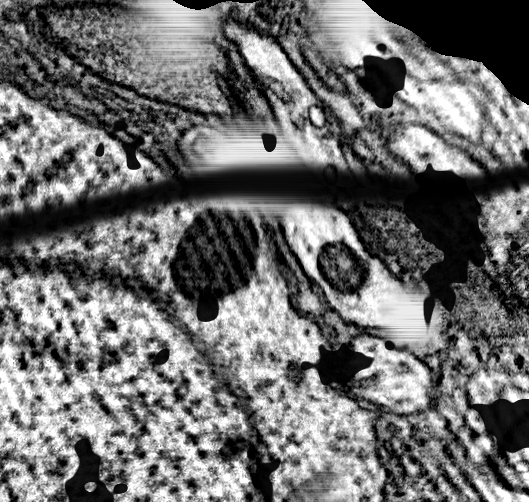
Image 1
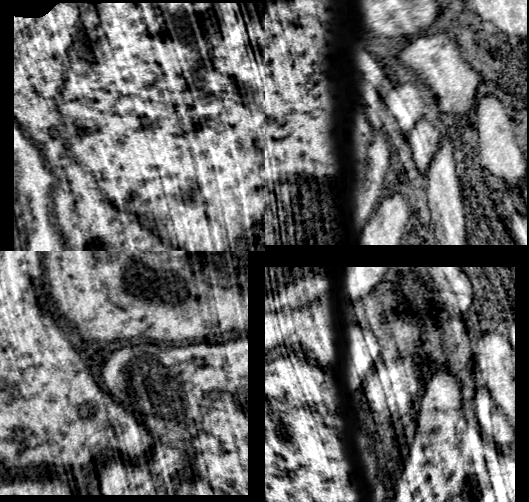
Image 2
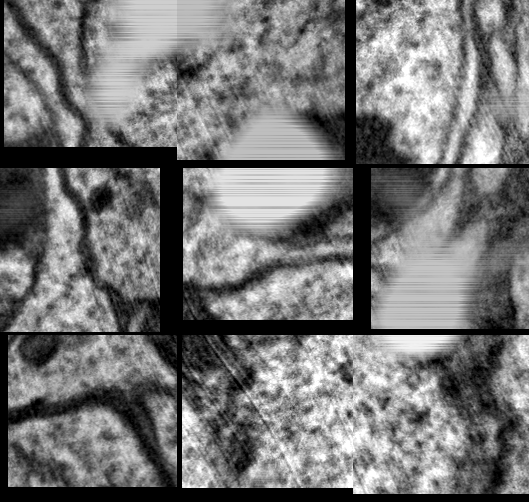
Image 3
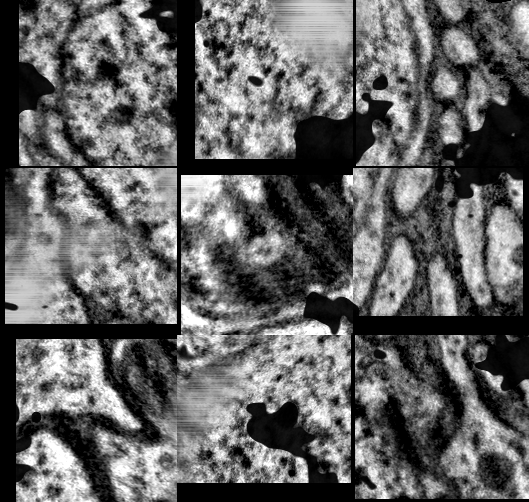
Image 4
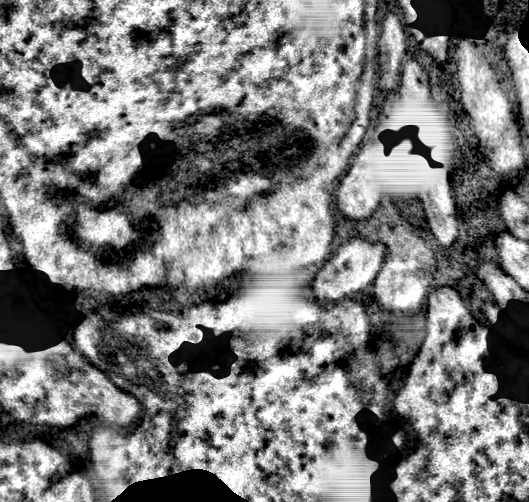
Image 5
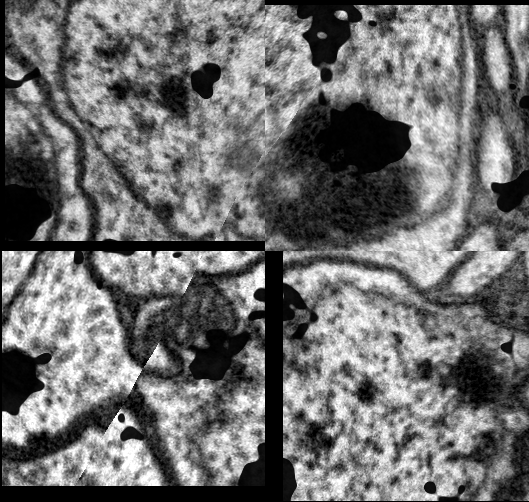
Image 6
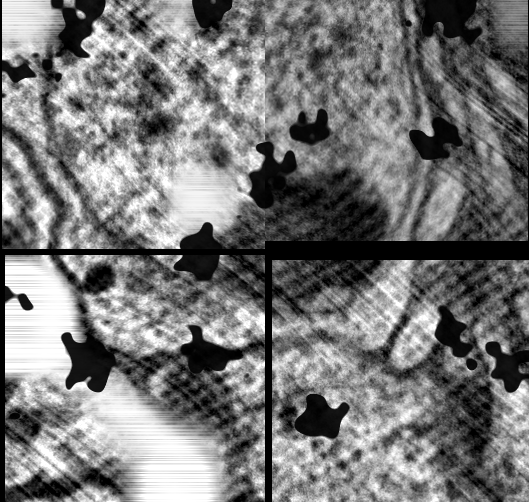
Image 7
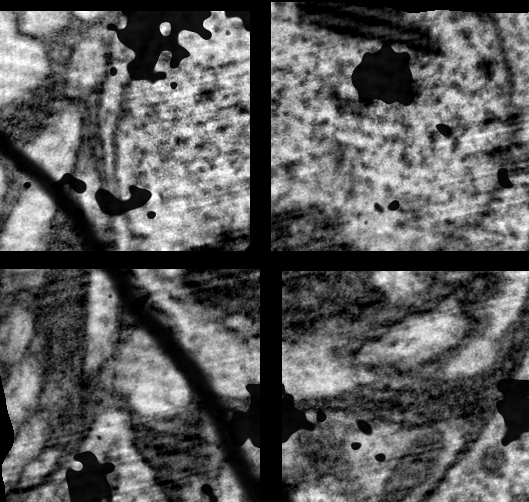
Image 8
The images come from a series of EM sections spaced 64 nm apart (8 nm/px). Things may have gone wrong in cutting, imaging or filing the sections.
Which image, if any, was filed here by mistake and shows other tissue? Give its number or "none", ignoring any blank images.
1

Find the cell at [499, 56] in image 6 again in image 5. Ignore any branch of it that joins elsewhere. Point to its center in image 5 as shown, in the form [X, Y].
[416, 90]

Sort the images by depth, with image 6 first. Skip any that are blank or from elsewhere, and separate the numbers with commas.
6, 4, 3, 7, 2, 5, 8

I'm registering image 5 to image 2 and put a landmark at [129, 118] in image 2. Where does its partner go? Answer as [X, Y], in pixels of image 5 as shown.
[38, 75]

